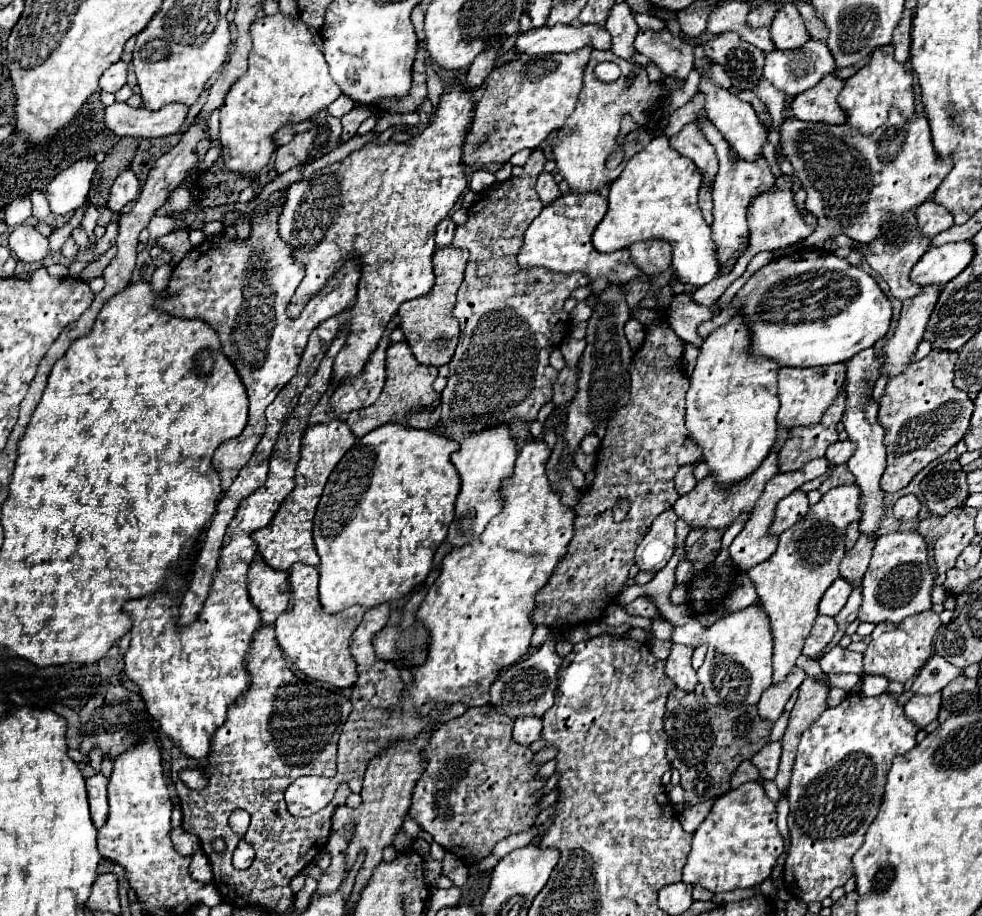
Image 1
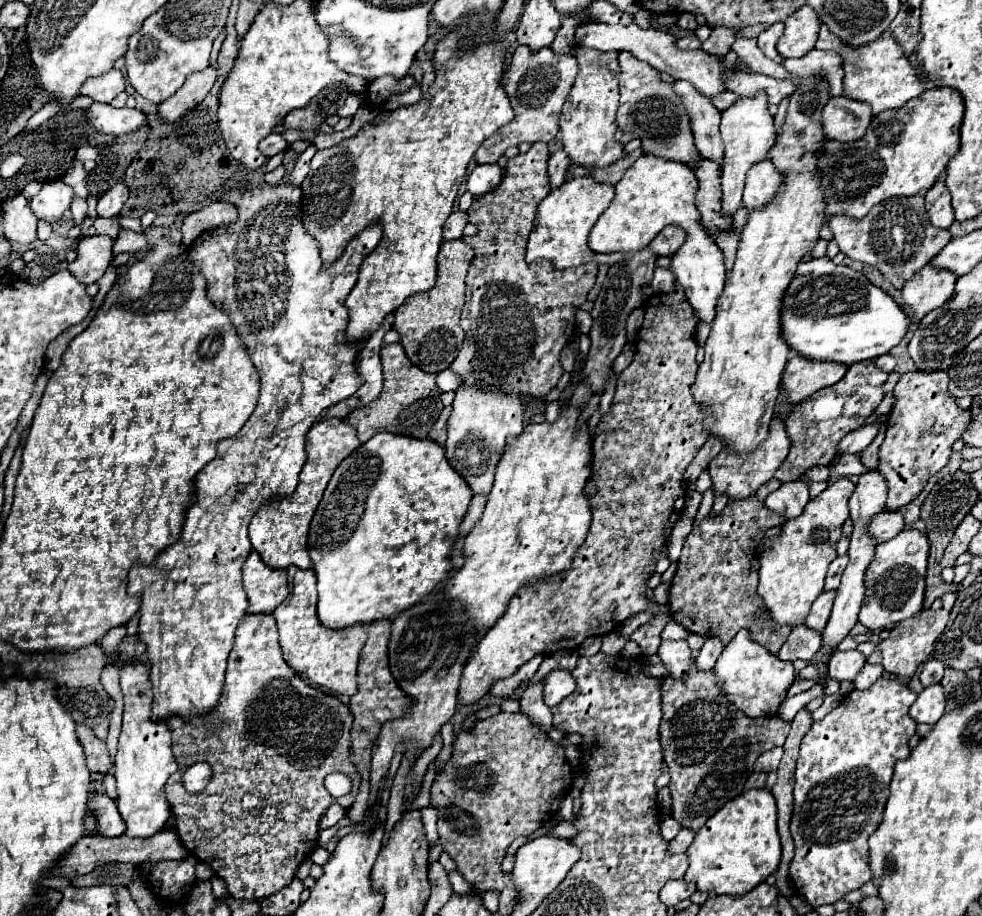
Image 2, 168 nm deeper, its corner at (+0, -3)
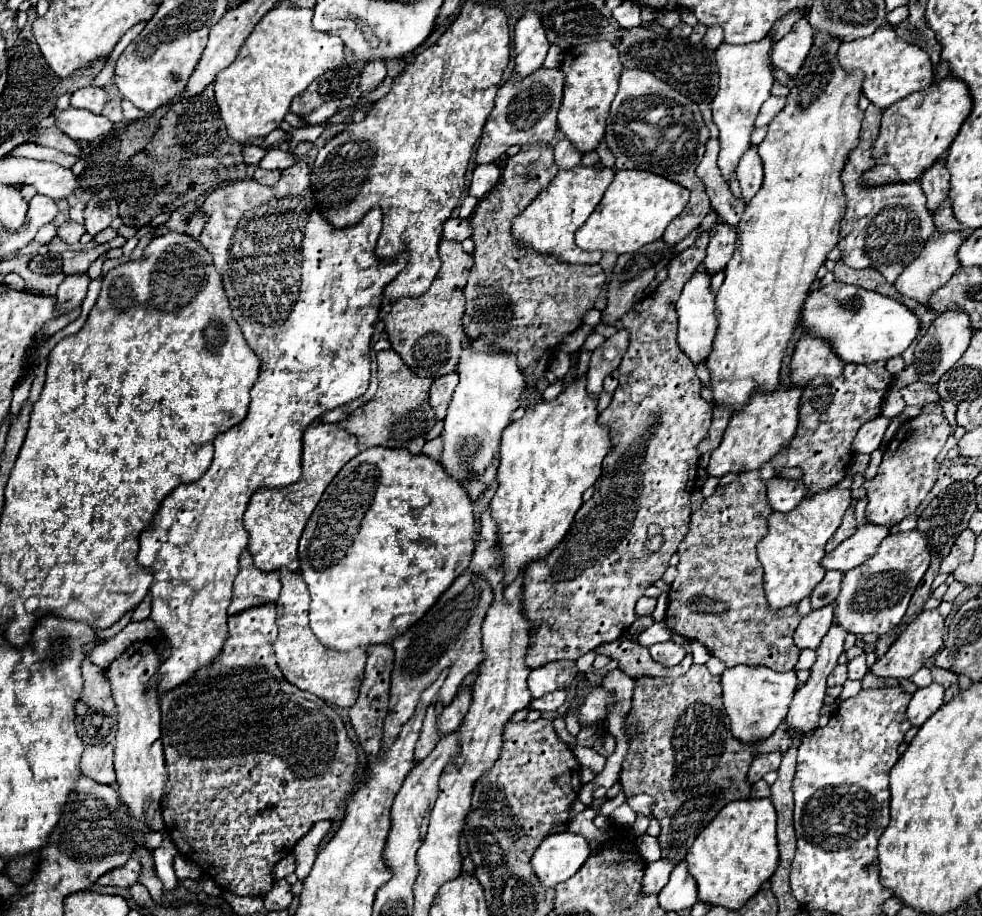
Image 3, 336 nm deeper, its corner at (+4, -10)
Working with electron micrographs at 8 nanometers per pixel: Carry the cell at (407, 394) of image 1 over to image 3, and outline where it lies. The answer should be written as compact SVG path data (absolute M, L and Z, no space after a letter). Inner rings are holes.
M392 349L380 351L376 359L378 391L368 403L348 415L346 431L358 437L358 449L382 445L390 449L408 449L410 453L420 453L426 443L426 433L436 423L434 411L428 407L428 391L432 379L422 379L414 375Z

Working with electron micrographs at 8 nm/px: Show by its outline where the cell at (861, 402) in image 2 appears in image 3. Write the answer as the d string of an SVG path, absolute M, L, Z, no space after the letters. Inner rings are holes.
M876 361L870 367L848 363L840 377L812 379L802 391L798 431L794 439L778 455L774 455L774 467L800 467L804 473L804 485L810 493L818 493L840 483L846 477L846 467L854 459L852 441L856 431L866 421L880 415L890 383L892 375L886 371L886 361ZM866 385L880 385L880 389L870 389Z

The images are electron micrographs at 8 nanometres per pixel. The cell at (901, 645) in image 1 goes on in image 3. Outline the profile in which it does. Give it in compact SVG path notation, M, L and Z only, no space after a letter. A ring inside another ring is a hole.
M924 609L894 641L894 645L888 649L888 653L874 663L870 669L876 677L910 677L916 673L930 657L934 657L944 643L944 617L936 609Z

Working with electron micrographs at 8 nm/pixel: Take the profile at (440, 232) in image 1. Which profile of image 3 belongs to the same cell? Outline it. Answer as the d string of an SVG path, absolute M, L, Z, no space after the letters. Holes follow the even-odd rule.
M452 217L444 223L444 237L448 239L456 239L458 243L462 243L464 239L468 239L472 235L472 227L468 221L464 219L458 219L458 217Z

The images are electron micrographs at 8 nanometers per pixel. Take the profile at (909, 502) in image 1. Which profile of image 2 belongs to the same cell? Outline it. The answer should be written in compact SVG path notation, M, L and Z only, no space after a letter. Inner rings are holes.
M882 512L882 516L874 516L874 524L870 524L870 532L874 532L878 542L898 536L902 530L904 516L900 512Z

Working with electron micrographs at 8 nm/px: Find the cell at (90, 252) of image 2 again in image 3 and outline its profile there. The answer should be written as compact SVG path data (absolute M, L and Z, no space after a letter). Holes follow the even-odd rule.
M70 275L66 277L60 287L58 287L58 293L56 293L56 313L58 315L64 315L64 313L70 313L72 309L76 309L84 297L86 297L86 289L88 289L88 275Z

